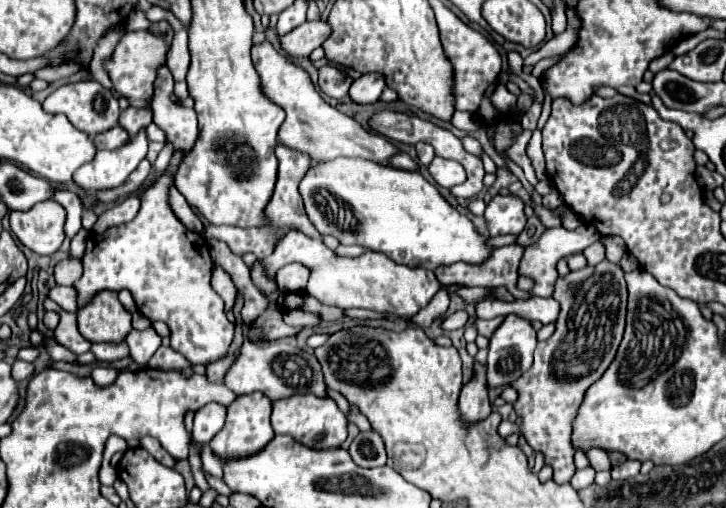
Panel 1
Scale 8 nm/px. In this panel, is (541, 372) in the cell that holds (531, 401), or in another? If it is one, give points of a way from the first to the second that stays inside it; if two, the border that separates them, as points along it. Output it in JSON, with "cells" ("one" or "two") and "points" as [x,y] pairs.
{"cells":"one","points":[[534,402]]}

